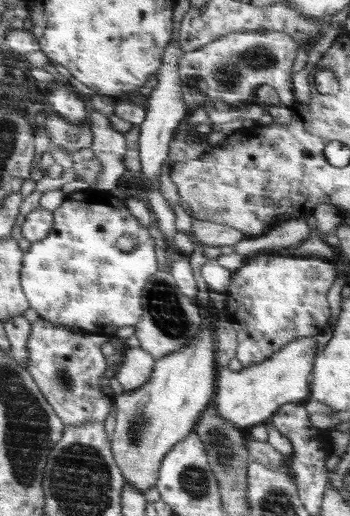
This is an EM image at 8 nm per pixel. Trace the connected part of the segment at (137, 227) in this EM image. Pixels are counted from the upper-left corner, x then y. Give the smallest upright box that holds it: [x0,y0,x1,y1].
[23,188,161,338]

